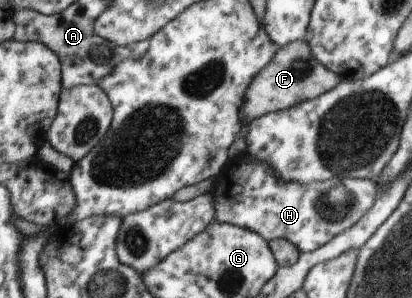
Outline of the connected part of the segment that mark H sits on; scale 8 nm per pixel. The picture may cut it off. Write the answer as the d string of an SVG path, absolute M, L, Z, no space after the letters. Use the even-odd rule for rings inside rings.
M247 150L243 155L230 158L222 172L215 176L213 190L210 194L216 209L214 221L233 224L257 232L268 242L272 239L289 240L300 253L307 253L324 246L339 232L354 226L377 199L377 184L372 179L356 177L334 177L330 180L298 184L296 181L279 179L274 169L266 161L257 161Z

